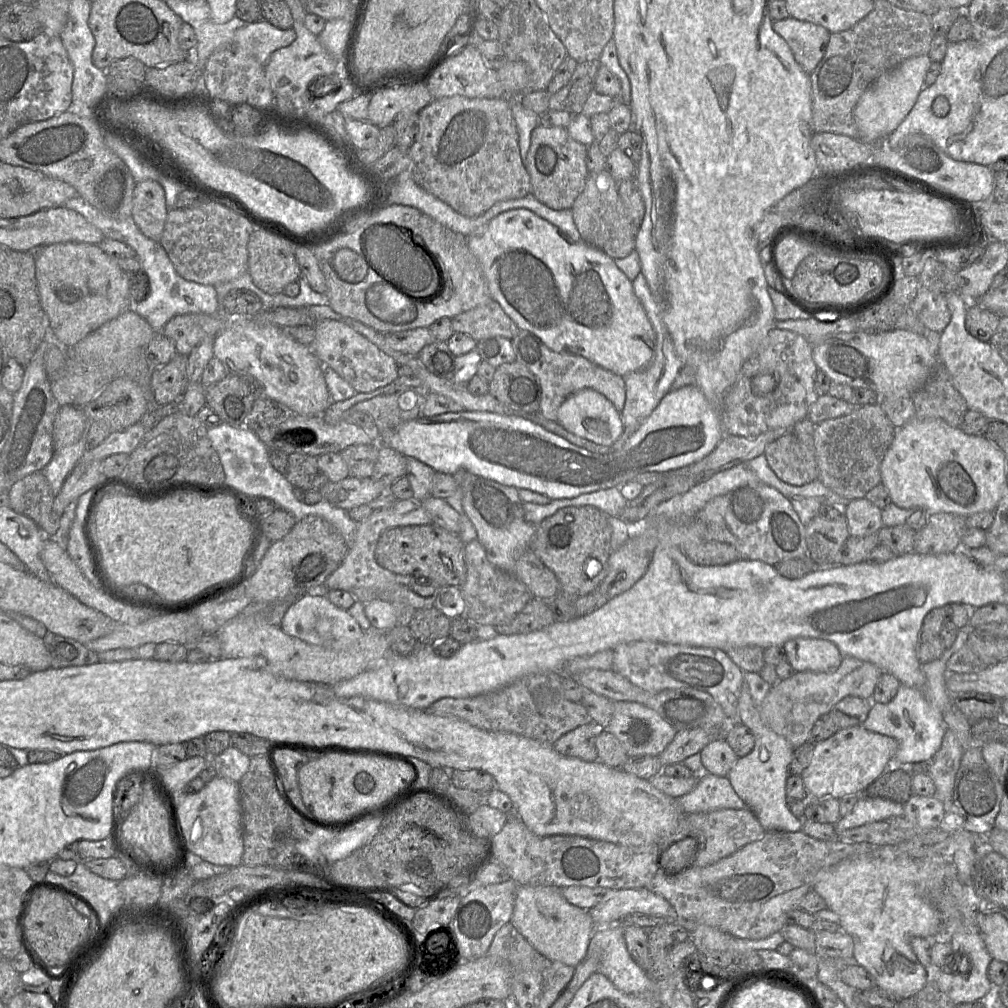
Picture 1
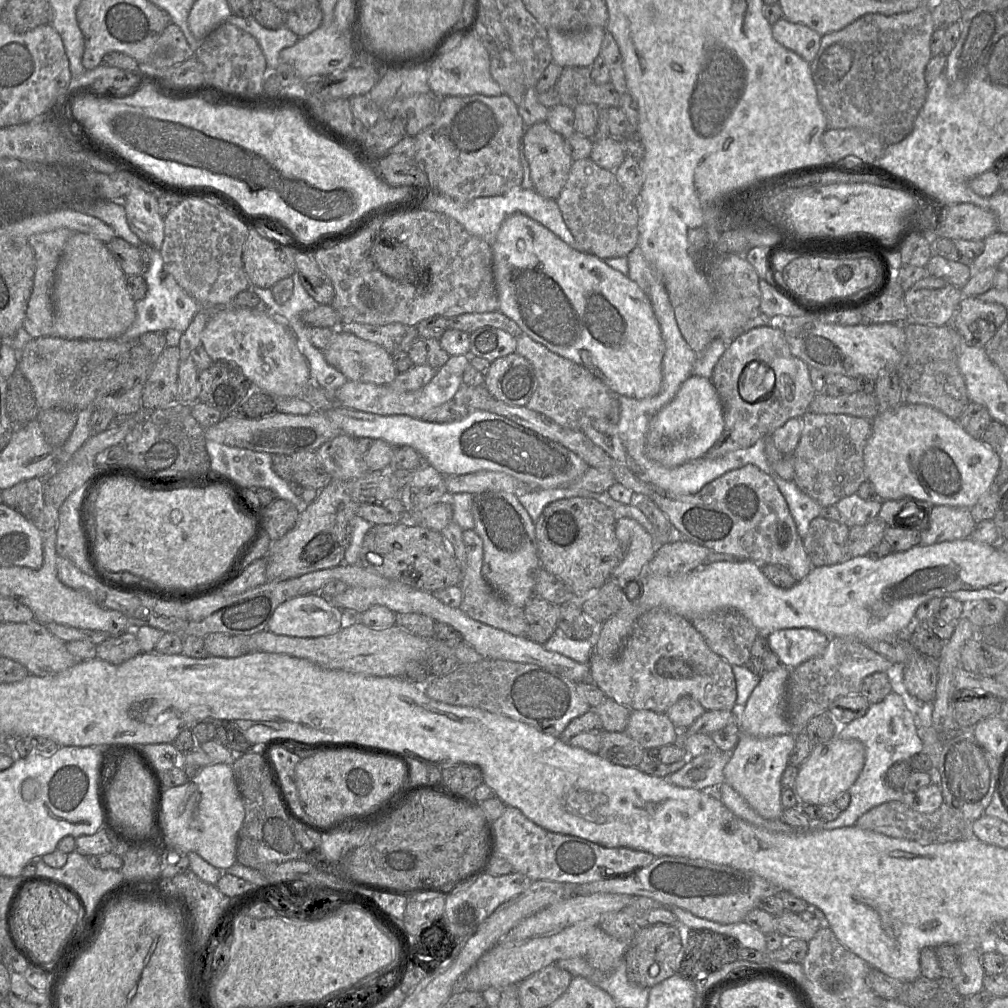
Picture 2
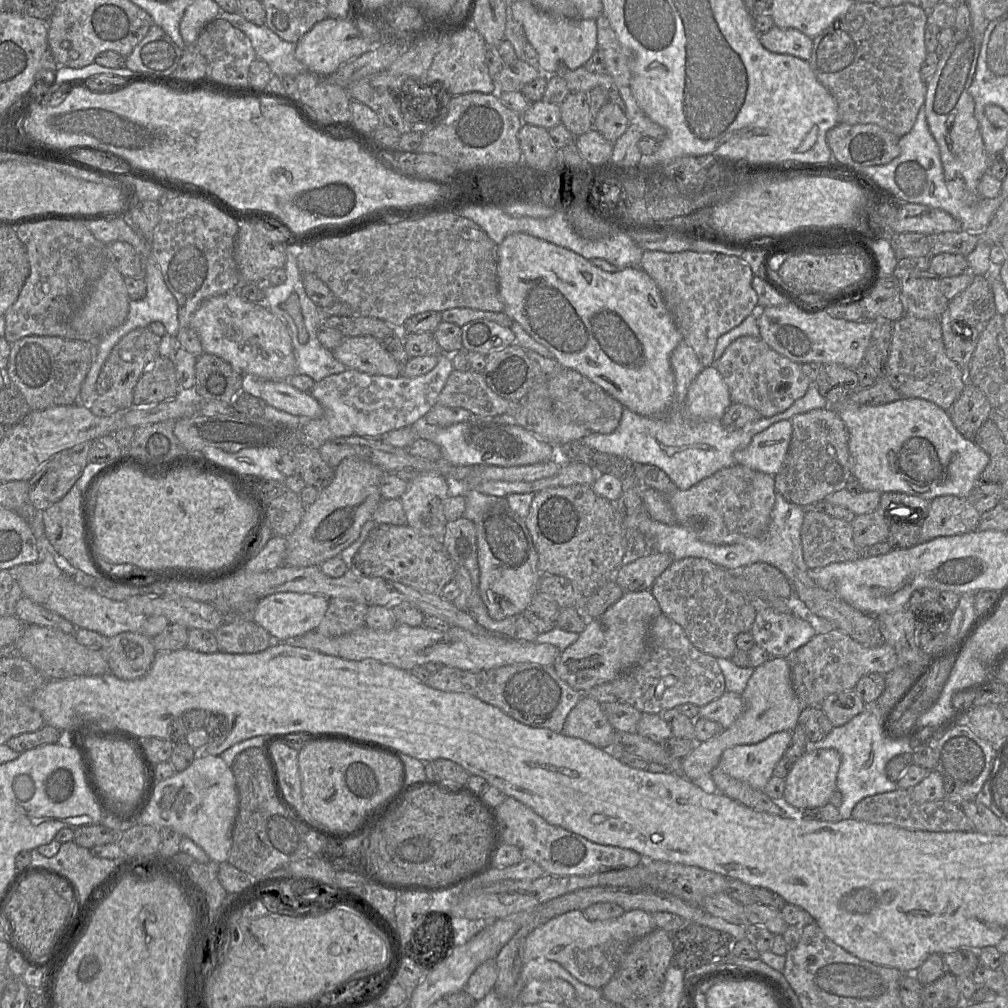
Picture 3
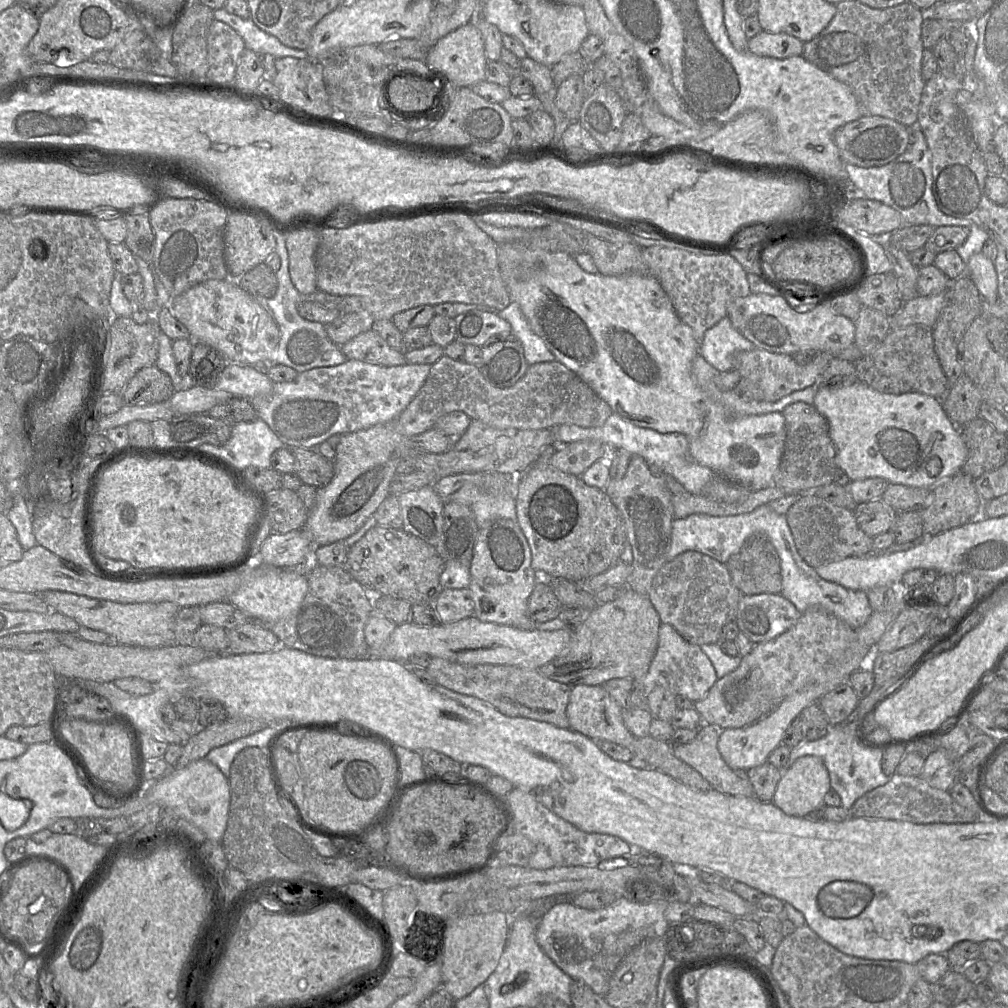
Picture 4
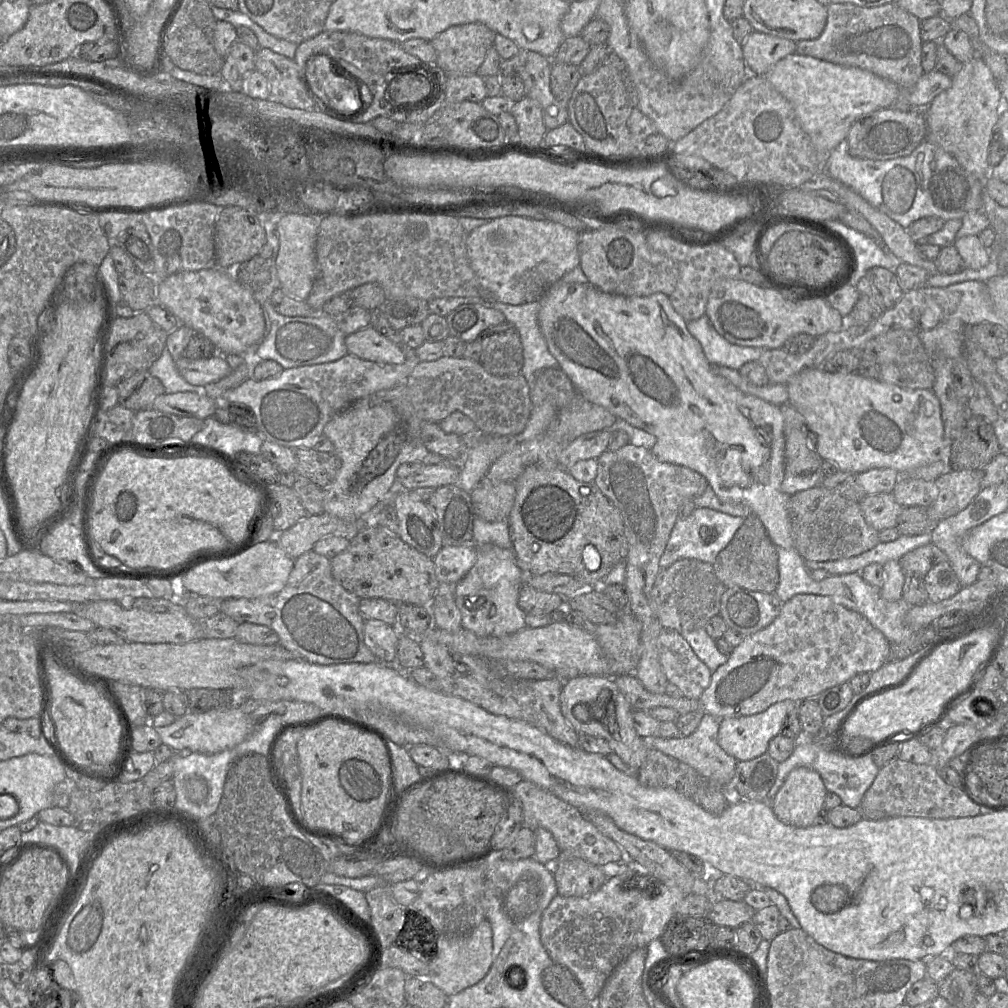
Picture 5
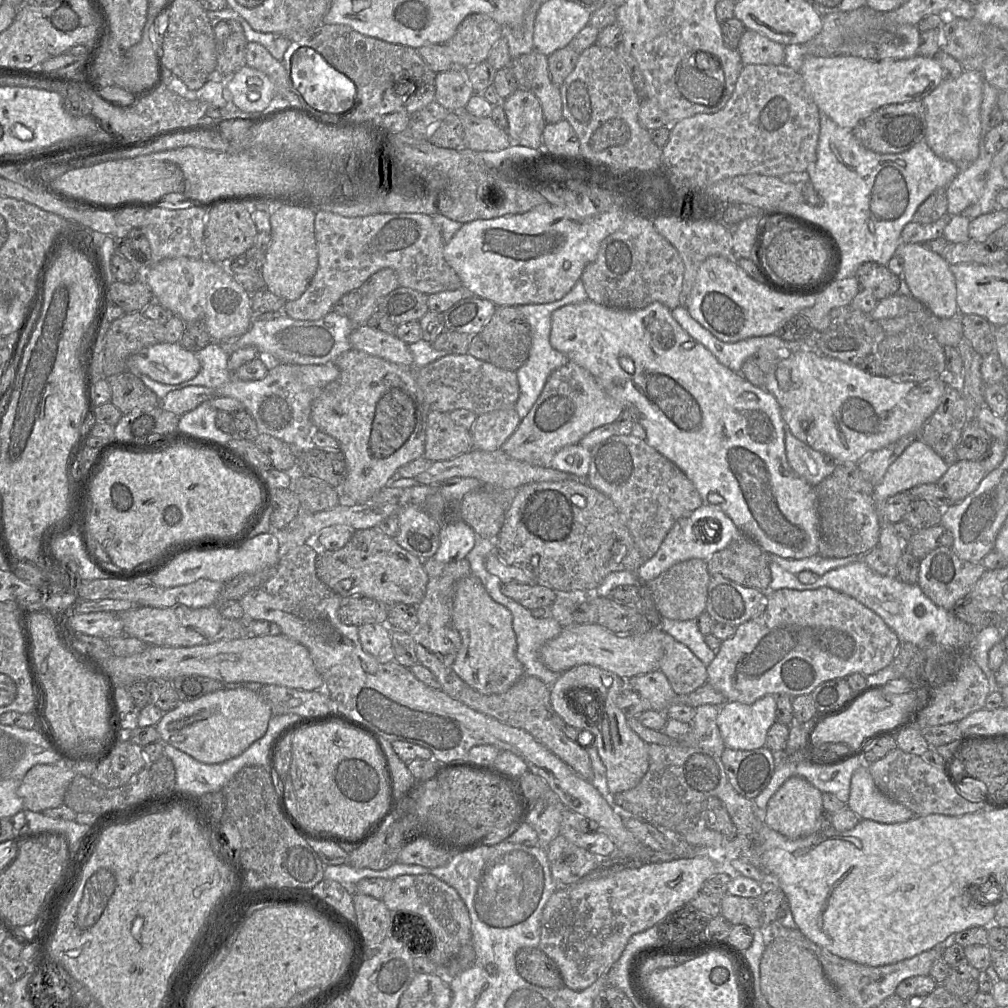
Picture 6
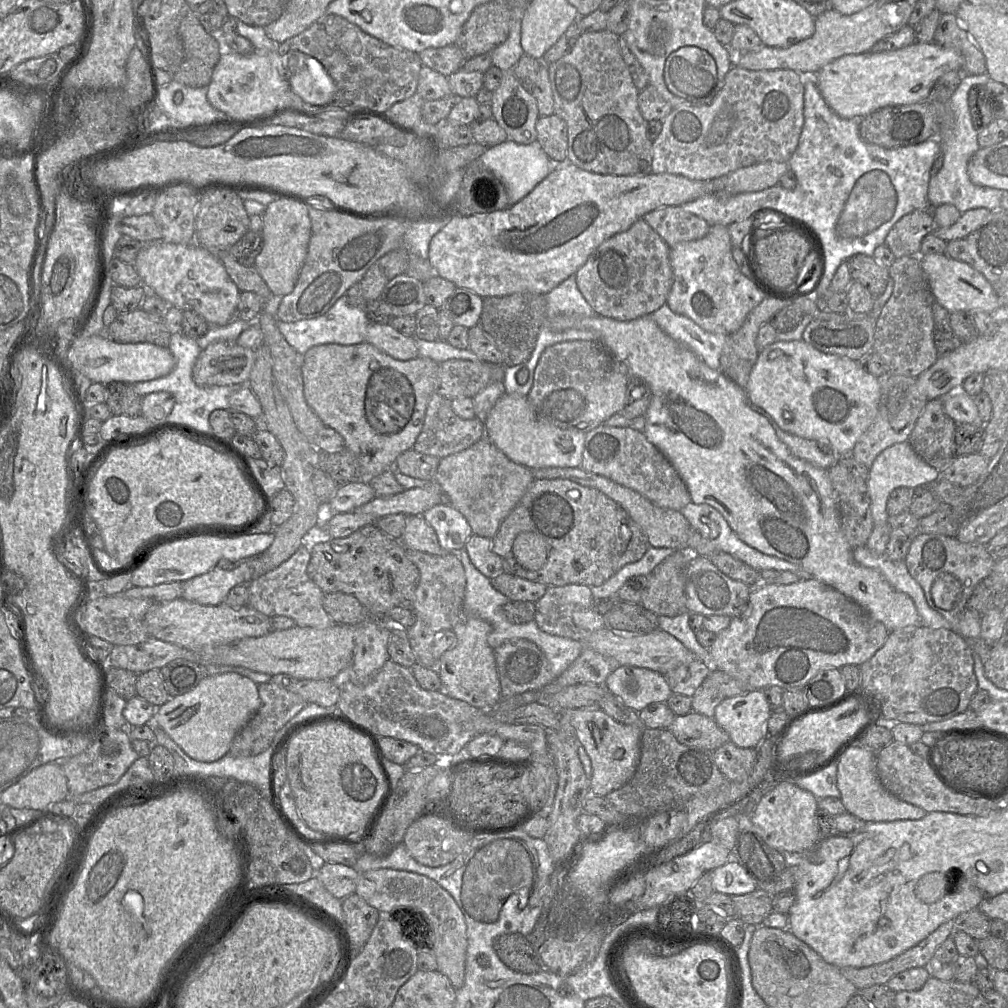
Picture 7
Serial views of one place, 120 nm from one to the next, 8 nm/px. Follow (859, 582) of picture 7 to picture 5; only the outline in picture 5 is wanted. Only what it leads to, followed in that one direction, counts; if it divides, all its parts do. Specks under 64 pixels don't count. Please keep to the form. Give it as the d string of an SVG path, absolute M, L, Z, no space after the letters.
M559 280L537 300L540 301L538 322L546 340L548 350L555 357L561 370L572 381L580 395L588 401L607 409L618 419L642 429L655 436L656 442L650 450L656 460L689 468L704 476L715 494L724 501L735 501L748 505L765 526L772 542L781 548L794 548L792 527L789 518L790 496L781 490L785 477L785 433L784 416L781 407L757 396L746 394L726 378L716 374L713 365L707 360L702 347L687 329L687 322L672 306L670 299L663 293L649 296L621 296L602 292L589 283L565 283Z

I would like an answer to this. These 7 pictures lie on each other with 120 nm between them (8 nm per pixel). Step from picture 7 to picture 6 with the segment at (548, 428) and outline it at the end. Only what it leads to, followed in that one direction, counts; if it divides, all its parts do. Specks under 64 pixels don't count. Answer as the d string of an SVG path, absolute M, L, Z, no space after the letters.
M579 443L560 449L552 458L550 466L586 480L589 473L591 453Z

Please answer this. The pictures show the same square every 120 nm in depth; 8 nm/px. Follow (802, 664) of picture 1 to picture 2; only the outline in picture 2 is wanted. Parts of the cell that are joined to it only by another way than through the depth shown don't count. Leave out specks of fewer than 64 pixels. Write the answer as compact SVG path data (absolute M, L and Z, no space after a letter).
M810 628L777 630L766 636L770 650L789 669L822 655L830 637Z

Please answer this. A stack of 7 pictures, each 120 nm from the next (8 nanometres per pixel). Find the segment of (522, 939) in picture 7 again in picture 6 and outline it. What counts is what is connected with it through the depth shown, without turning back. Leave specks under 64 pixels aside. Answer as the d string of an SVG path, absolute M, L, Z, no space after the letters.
M521 948L516 954L519 974L529 983L549 989L565 987L559 968L540 948Z

